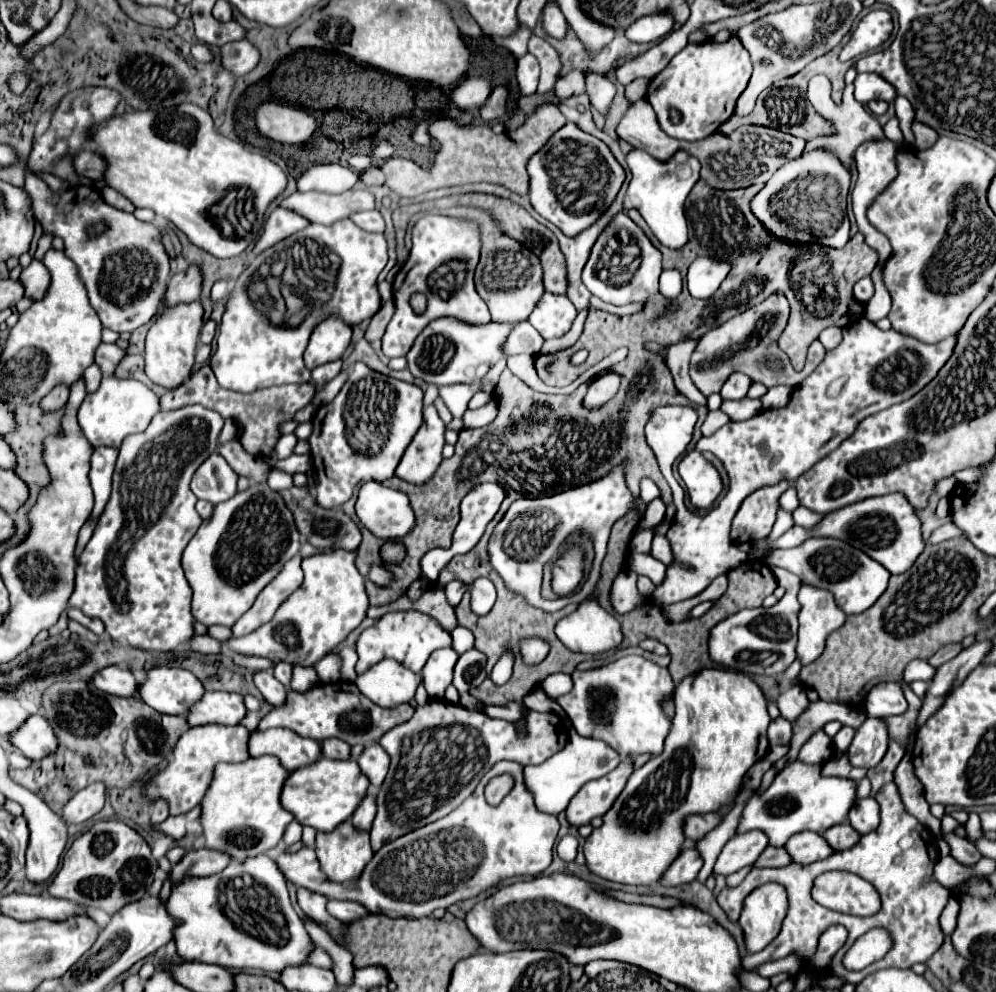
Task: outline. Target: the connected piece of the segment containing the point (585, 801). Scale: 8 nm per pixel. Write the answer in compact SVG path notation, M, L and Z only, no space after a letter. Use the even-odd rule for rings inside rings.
M633 757L623 759L615 773L607 773L599 781L591 781L591 785L583 785L583 789L579 789L579 793L571 799L569 807L565 809L567 821L573 827L589 825L593 817L603 817L611 809L613 801L623 791L627 777L633 773L631 761Z

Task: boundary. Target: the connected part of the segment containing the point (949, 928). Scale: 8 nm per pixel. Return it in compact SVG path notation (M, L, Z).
M949 897L948 903L943 910L939 922L945 935L952 934L955 930L955 919L959 914L960 904L955 897Z

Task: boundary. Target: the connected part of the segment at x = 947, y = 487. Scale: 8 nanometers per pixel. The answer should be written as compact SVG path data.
M947 477L947 479L939 481L939 483L937 483L937 495L939 495L939 497L949 497L949 495L953 493L955 485L957 485L957 479L955 479L955 477Z

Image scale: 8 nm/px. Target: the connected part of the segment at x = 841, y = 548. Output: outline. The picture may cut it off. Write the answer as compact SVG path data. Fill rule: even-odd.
M811 539L805 541L799 549L773 551L769 557L769 565L783 567L795 573L805 585L833 593L837 607L847 615L857 615L869 609L877 601L877 597L887 589L887 581L891 575L883 565L867 557L863 551L839 539Z

